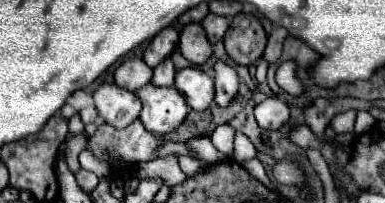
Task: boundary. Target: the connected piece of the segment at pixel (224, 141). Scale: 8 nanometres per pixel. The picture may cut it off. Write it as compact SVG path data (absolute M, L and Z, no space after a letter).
M222 124L222 126L218 126L218 128L212 132L210 140L212 140L212 144L214 144L220 152L232 156L234 136L236 136L236 130L234 130L232 126L228 126L228 124Z

